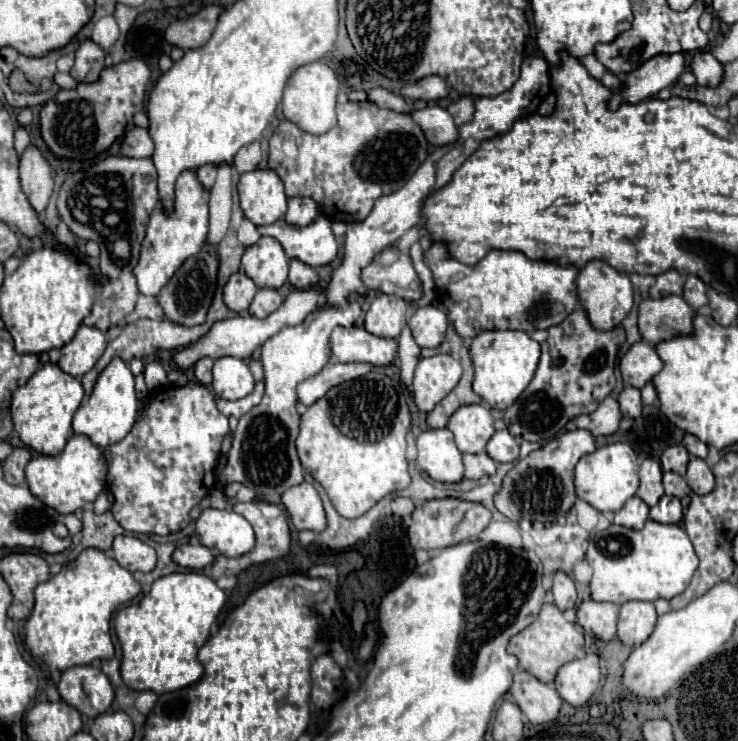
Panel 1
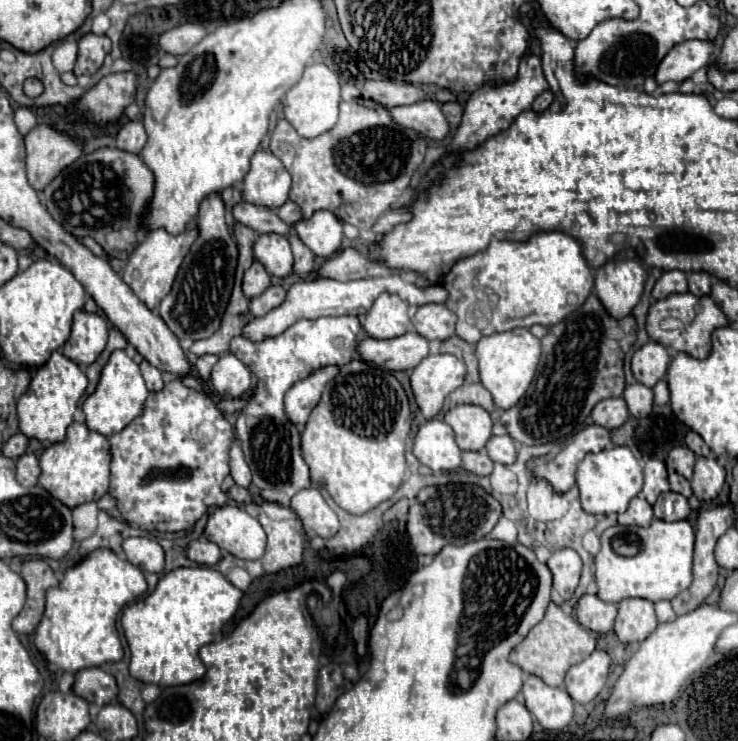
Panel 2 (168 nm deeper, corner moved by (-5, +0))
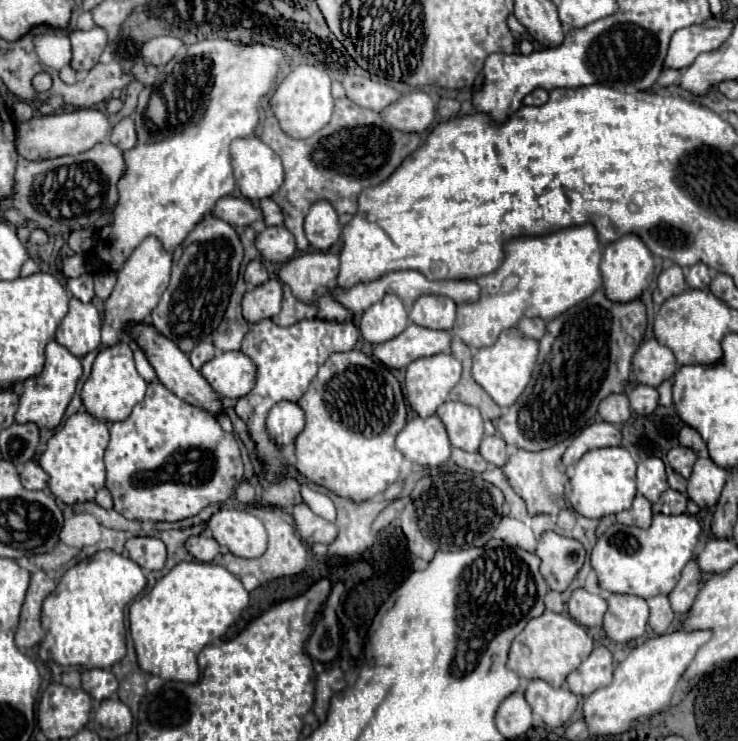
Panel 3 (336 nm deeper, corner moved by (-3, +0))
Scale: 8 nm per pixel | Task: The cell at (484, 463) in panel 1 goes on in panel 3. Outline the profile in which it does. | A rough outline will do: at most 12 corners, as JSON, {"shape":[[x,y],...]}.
{"shape":[[454,448],[450,458],[464,470],[484,472],[486,460],[478,452]]}

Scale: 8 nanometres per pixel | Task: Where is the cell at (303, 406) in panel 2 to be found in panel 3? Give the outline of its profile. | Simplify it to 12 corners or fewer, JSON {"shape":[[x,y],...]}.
{"shape":[[296,402],[276,404],[266,418],[268,436],[280,448],[304,428]]}

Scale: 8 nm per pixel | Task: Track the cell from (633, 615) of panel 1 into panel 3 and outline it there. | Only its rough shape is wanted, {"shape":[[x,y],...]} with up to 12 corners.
{"shape":[[610,594],[604,632],[630,642],[646,632],[644,598]]}

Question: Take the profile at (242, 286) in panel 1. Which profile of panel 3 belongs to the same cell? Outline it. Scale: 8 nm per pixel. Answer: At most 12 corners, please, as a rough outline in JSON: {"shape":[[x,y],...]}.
{"shape":[[260,260],[246,266],[248,286],[260,286],[268,280],[268,270]]}

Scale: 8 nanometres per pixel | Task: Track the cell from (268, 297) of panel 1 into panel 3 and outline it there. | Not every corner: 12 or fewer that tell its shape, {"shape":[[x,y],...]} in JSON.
{"shape":[[268,280],[242,298],[248,324],[280,312],[282,284]]}

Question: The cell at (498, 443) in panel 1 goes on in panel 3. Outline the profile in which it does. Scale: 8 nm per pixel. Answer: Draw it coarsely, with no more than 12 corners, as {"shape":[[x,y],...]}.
{"shape":[[500,436],[482,438],[482,458],[504,466],[506,442]]}

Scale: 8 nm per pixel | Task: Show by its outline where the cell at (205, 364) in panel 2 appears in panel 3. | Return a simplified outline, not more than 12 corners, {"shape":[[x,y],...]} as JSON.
{"shape":[[200,342],[190,352],[190,362],[200,368],[216,356],[212,342]]}

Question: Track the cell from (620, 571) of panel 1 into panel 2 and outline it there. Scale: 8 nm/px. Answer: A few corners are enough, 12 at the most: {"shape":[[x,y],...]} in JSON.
{"shape":[[688,520],[600,536],[598,598],[672,600],[692,584]]}

